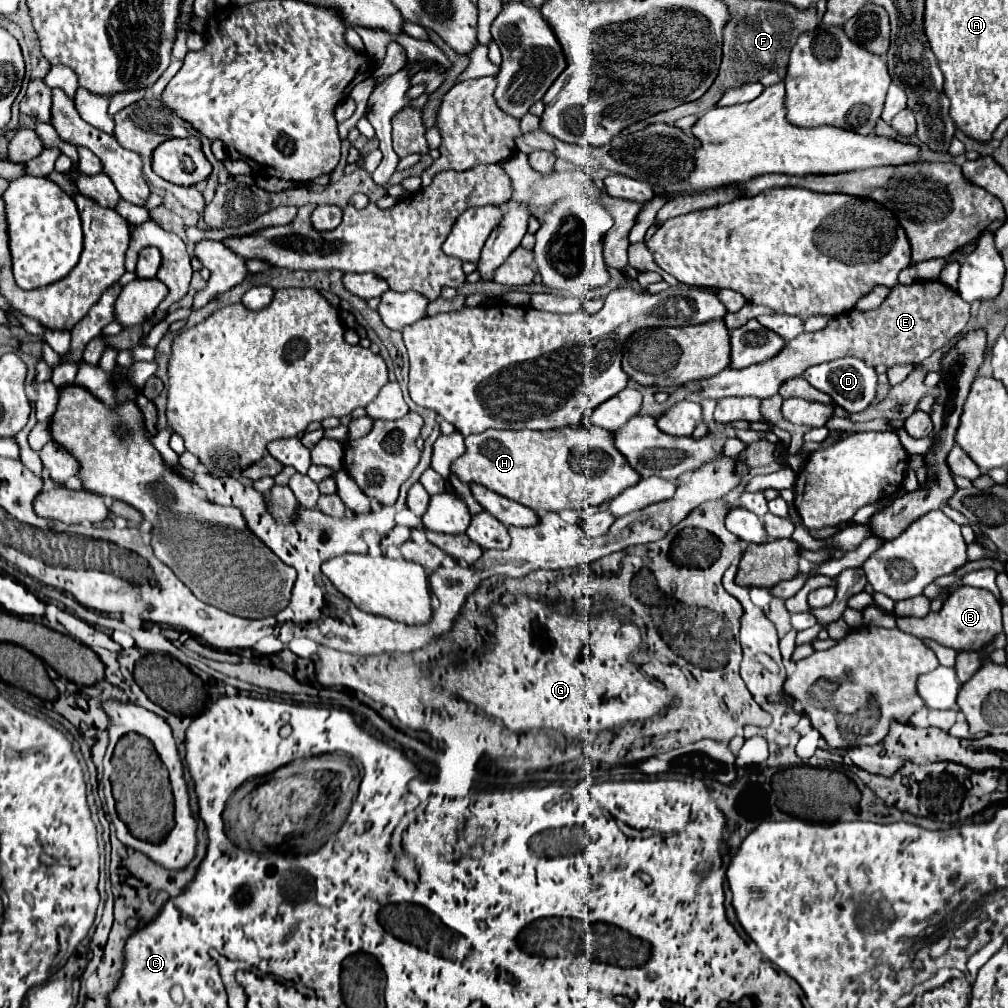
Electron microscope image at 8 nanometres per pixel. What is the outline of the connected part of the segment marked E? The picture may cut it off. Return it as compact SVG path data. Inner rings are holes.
M920 280L914 282L910 286L904 284L896 284L890 292L890 296L886 298L886 302L882 302L878 308L862 312L862 310L850 310L844 312L842 316L834 316L830 320L830 324L818 332L804 332L798 338L786 342L786 348L782 348L782 352L778 352L778 356L764 360L762 364L752 364L748 368L736 370L736 368L726 368L722 370L718 376L712 376L710 380L702 380L702 388L698 390L702 398L726 398L726 396L756 396L756 398L770 398L774 394L778 394L778 388L796 376L802 376L806 368L814 366L814 364L822 364L822 362L830 362L836 358L846 358L846 356L856 356L860 360L864 360L866 364L878 366L878 364L886 364L888 368L896 366L896 364L914 364L918 366L924 358L928 358L934 350L942 348L944 344L948 344L968 322L970 318L970 304L966 304L956 290L948 288L942 282L936 280Z

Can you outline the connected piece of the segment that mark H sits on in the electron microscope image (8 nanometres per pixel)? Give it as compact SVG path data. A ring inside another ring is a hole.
M560 428L560 430L486 430L482 434L470 434L464 438L466 452L456 458L450 464L450 472L460 478L464 484L482 484L484 488L510 498L514 502L520 502L534 512L546 510L546 512L558 512L564 508L570 510L582 510L586 506L598 506L604 500L616 498L622 490L638 484L640 476L626 458L614 448L612 434L602 428ZM570 464L578 464L578 470L574 470Z

